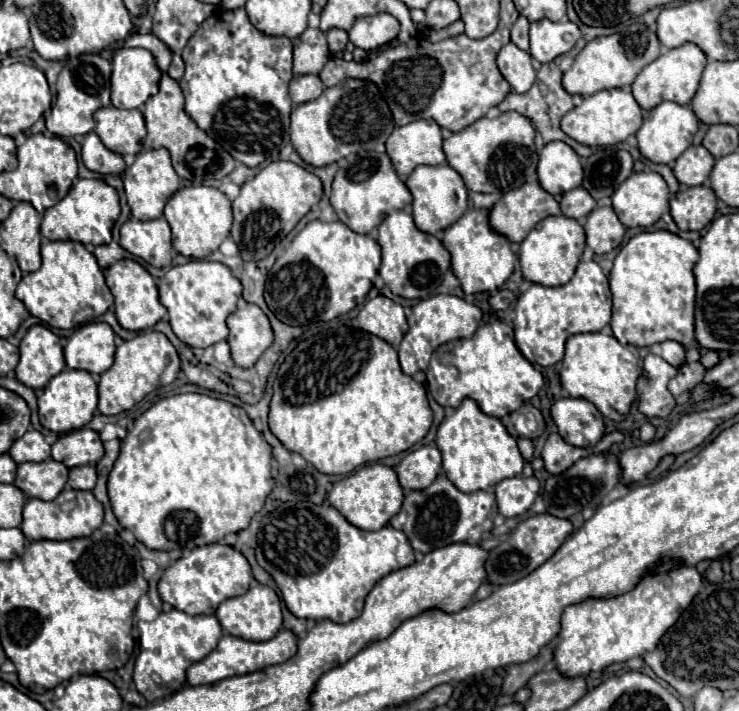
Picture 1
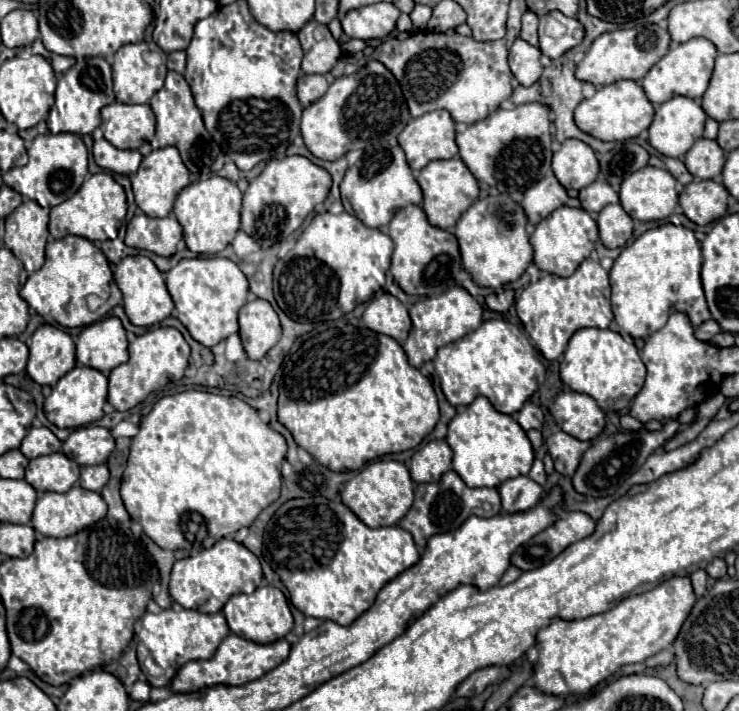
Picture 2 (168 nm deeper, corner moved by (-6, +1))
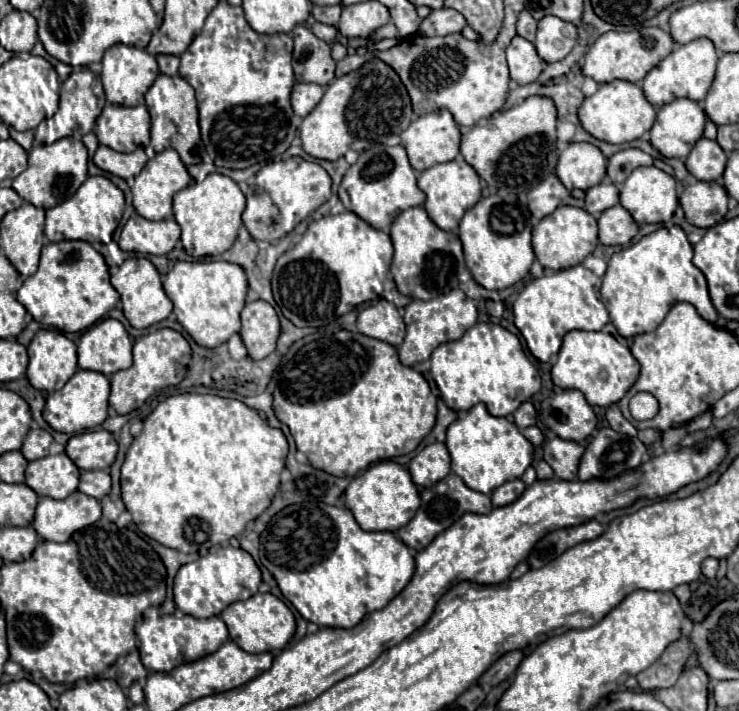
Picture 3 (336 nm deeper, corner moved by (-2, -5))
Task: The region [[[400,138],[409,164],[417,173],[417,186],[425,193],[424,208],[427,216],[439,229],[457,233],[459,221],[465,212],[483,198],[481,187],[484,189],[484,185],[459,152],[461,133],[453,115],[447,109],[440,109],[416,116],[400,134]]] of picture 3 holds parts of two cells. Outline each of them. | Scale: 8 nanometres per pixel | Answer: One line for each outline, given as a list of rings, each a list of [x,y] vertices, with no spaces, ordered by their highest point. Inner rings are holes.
[[[447,109],[416,116],[407,129],[404,129],[400,134],[400,138],[400,144],[407,152],[409,164],[416,173],[425,171],[425,169],[429,169],[433,165],[453,161],[460,154],[459,141],[461,141],[461,133],[453,115]]]
[[[458,154],[453,161],[433,165],[417,173],[417,176],[417,186],[426,196],[424,208],[427,216],[435,222],[439,229],[447,230],[447,232],[457,233],[459,221],[465,212],[474,207],[484,195],[484,192],[481,193],[481,187],[484,189],[484,185],[480,177],[461,154]]]

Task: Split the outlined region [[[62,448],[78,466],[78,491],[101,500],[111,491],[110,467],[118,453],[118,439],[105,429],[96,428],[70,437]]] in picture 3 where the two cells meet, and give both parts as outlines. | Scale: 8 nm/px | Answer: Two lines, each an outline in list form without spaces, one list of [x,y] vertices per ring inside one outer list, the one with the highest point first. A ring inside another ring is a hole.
[[[96,428],[70,437],[62,448],[79,470],[110,470],[118,453],[118,439]]]
[[[80,470],[78,491],[81,493],[101,500],[110,493],[111,487],[110,470]]]

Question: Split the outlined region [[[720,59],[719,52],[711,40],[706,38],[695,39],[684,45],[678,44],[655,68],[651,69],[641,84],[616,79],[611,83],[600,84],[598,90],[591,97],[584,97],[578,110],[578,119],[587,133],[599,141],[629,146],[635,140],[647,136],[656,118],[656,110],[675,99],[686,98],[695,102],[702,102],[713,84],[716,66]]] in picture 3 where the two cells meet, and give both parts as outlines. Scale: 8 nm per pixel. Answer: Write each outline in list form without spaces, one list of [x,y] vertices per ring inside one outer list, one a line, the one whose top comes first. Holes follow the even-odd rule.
[[[700,38],[684,45],[678,44],[642,79],[641,86],[645,98],[656,109],[679,98],[701,103],[713,84],[718,59],[720,59],[719,52],[709,39]]]
[[[616,79],[600,84],[591,97],[584,97],[578,110],[578,119],[587,133],[599,141],[629,146],[635,140],[647,136],[656,118],[656,108],[647,101],[641,84]]]

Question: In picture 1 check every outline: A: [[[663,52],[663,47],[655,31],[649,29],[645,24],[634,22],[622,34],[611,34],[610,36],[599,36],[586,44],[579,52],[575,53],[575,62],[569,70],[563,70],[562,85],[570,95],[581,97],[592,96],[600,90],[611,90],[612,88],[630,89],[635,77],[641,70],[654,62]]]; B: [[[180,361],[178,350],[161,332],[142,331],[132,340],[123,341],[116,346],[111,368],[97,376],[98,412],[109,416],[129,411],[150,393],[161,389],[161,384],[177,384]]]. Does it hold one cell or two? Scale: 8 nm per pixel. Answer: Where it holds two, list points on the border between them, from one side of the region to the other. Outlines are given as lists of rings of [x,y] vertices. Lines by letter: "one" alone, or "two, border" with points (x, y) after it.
A: one
B: one

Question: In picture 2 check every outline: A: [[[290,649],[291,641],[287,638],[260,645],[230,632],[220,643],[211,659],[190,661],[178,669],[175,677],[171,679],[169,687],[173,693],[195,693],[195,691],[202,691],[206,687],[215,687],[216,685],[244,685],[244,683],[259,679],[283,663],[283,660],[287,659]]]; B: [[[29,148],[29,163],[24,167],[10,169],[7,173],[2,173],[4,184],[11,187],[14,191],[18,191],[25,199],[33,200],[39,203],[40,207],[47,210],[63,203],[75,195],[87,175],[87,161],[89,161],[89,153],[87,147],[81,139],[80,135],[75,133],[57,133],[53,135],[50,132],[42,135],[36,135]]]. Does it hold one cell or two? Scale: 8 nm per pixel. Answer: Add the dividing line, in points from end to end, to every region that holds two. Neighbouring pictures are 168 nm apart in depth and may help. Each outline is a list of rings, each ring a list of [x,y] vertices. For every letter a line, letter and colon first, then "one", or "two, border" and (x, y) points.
A: one
B: one

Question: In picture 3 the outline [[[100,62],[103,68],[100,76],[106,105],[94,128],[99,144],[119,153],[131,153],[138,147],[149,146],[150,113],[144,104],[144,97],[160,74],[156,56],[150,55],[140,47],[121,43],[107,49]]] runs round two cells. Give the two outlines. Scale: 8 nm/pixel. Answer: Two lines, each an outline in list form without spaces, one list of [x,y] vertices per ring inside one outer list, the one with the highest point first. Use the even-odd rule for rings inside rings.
[[[124,43],[113,45],[107,49],[100,62],[103,68],[100,76],[106,102],[116,105],[133,107],[144,104],[145,94],[160,74],[156,56],[150,55],[145,49],[134,45],[124,45]]]
[[[106,102],[94,132],[99,144],[119,153],[131,153],[138,147],[150,145],[150,128],[146,104],[127,107]]]

